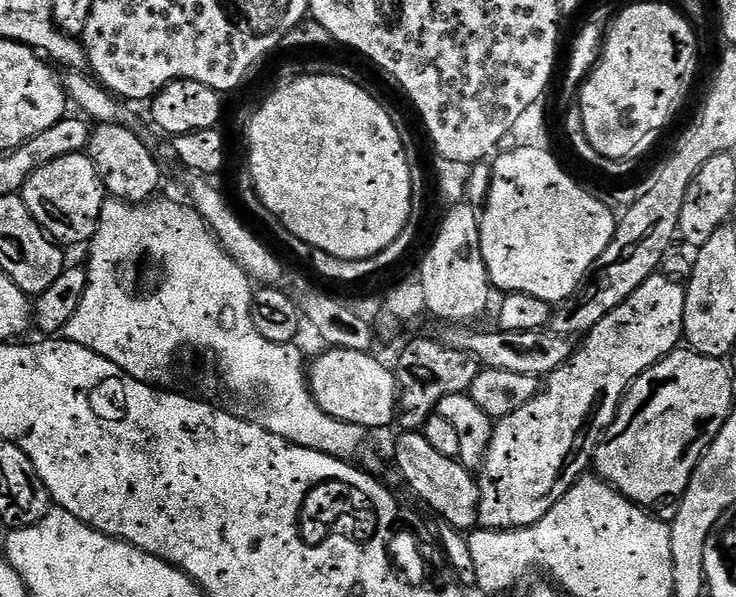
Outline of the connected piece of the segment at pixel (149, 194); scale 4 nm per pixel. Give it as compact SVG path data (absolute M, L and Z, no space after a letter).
M96 124L86 149L102 178L105 193L117 200L127 200L129 204L142 204L153 199L160 188L160 168L140 138L140 132L132 132L121 124Z

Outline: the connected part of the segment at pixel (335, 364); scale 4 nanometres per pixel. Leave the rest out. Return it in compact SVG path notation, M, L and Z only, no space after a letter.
M329 347L327 350L324 350L324 353L321 354L320 357L317 358L316 361L311 361L310 364L310 387L312 389L312 396L318 402L318 406L322 411L326 413L330 418L338 418L342 422L350 422L351 424L357 424L358 426L362 426L363 428L367 428L369 430L377 430L376 428L384 428L388 423L395 421L398 416L398 389L396 387L396 374L395 371L391 367L388 368L383 364L380 360L375 360L375 355L366 353L366 352L355 352L354 350L348 349L340 349L340 348L331 348Z

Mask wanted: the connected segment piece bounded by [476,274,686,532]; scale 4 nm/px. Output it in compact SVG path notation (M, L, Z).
M651 276L626 302L622 302L602 322L598 322L583 337L584 345L577 347L572 356L561 367L548 374L539 394L522 410L514 410L506 418L495 421L492 441L484 465L478 469L478 503L481 528L492 528L495 532L508 532L511 528L528 528L538 518L565 496L581 476L589 471L593 463L596 447L604 431L614 422L624 395L647 370L658 361L666 359L681 347L684 335L685 285L671 280L668 276Z

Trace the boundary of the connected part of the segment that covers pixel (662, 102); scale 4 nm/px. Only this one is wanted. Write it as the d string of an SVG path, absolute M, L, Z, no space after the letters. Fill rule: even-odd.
M632 4L611 21L599 63L579 85L578 107L590 146L606 158L628 160L668 124L696 64L698 37L688 17L664 4Z

